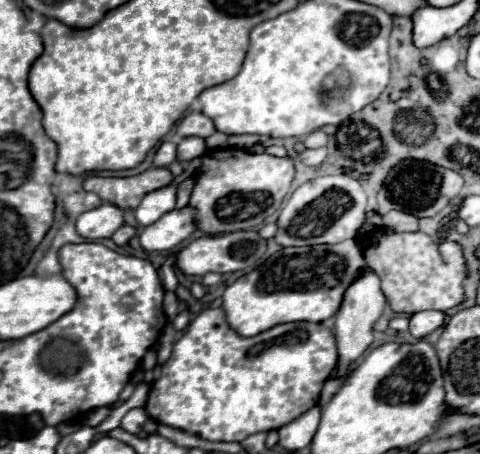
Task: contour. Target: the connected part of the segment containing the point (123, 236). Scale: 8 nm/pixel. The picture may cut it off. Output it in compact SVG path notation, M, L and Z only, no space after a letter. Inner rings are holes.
M122 225L122 227L112 235L112 239L114 239L116 245L126 245L134 235L136 235L136 229L134 229L134 227L130 227L130 225Z

